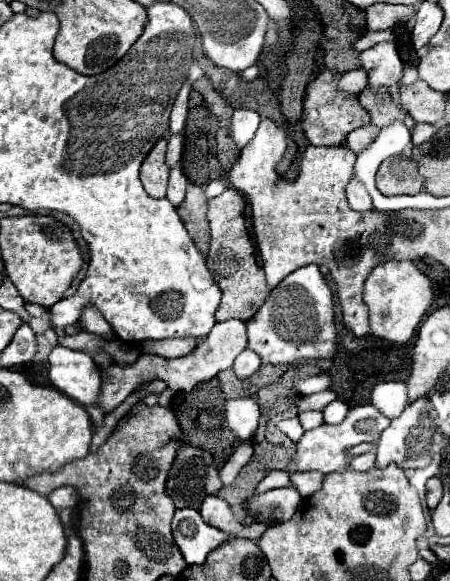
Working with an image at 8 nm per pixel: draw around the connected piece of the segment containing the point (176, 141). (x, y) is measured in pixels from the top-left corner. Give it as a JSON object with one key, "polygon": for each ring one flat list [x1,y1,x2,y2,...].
{"polygon":[[172,135,168,141,168,151,166,151,166,165,174,167,180,161,180,153,182,153,182,137,180,135]]}

